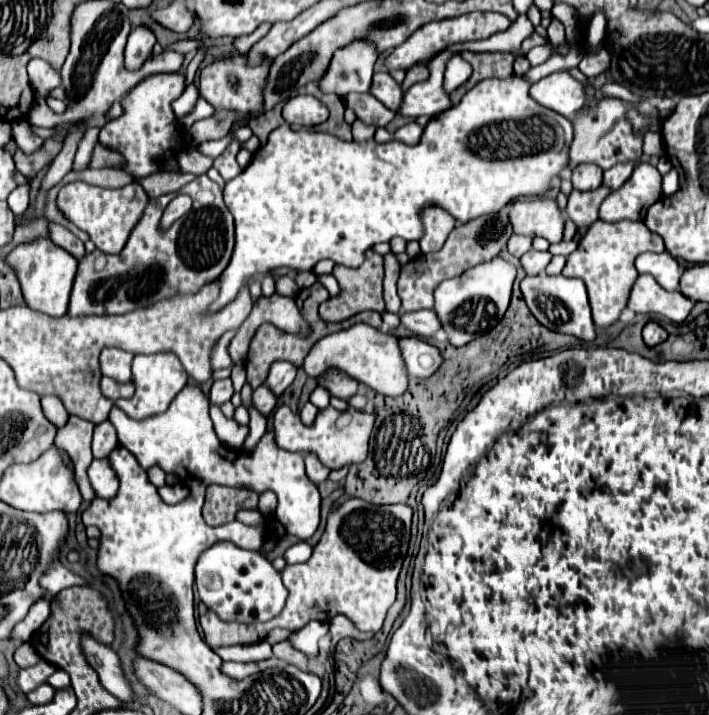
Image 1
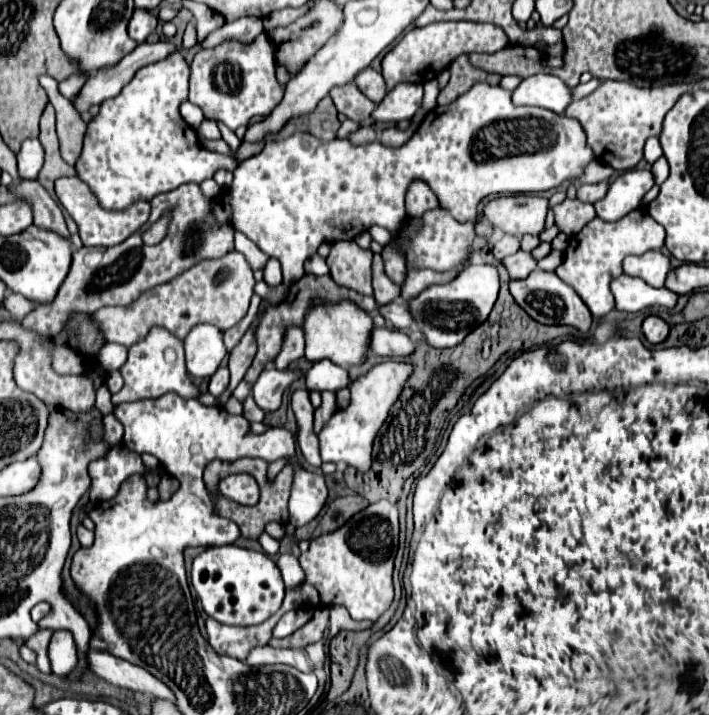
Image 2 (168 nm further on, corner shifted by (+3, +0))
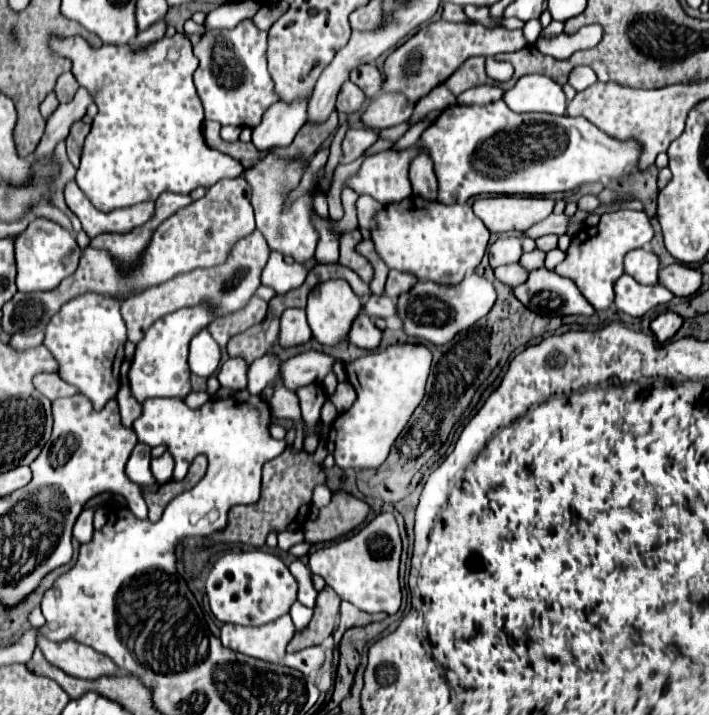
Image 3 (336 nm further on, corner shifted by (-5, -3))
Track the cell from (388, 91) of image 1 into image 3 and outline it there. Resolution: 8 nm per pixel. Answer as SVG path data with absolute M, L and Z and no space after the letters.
M364 64L356 70L352 70L350 80L368 96L380 96L382 94L382 74L378 72L378 68L374 64Z

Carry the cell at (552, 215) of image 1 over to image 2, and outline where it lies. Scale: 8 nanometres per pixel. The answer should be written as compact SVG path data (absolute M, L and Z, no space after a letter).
M510 195L488 201L482 215L508 235L540 235L548 213L548 199L538 195Z

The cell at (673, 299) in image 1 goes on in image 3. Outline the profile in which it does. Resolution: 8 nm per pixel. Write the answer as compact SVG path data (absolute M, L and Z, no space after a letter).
M624 274L616 280L614 292L616 292L614 304L618 306L618 310L622 310L630 316L644 316L654 306L666 304L674 298L674 294L668 288L664 288L662 284L642 286L628 274Z

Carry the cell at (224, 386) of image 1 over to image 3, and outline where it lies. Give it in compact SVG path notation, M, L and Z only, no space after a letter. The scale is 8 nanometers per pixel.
M230 358L222 364L222 368L218 372L218 380L224 388L242 390L242 388L246 388L246 372L248 372L248 366L244 364L244 360Z

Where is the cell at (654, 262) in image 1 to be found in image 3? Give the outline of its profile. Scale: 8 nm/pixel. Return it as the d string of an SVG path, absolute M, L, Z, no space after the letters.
M632 250L624 258L624 270L640 284L658 284L660 276L660 258L650 250Z

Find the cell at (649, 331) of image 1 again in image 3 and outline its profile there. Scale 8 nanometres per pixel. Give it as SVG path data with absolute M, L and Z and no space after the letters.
M674 312L660 314L660 316L654 318L652 324L650 324L650 328L652 328L652 332L654 332L654 336L656 336L656 340L658 340L660 344L664 344L666 340L670 340L670 338L678 332L680 326L682 326L682 318L680 318L678 314L674 314Z

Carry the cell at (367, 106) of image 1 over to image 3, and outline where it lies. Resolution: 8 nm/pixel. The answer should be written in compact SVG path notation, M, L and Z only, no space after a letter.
M344 82L340 94L338 94L338 102L336 102L336 110L344 112L344 114L352 114L352 112L360 112L362 106L366 102L364 92L352 84L352 82Z

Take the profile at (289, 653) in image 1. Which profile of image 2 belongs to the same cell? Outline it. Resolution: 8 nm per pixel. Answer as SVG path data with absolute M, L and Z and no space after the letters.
M316 609L312 619L302 629L294 631L292 635L288 635L284 639L272 639L270 645L272 647L284 647L284 649L302 649L310 643L320 641L324 629L328 627L328 615L330 615L330 609Z

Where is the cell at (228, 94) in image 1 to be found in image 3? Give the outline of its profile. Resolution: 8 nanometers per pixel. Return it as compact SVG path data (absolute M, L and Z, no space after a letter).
M252 20L240 22L232 30L208 30L206 36L194 46L194 56L200 60L194 72L194 84L204 106L206 120L216 120L222 126L254 128L260 124L262 114L278 102L274 82L266 66L268 36L258 30Z

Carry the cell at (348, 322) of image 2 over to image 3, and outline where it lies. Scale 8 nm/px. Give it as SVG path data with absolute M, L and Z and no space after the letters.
M346 280L322 282L308 296L308 308L306 308L308 326L312 330L312 336L322 346L334 348L340 342L348 340L348 332L350 332L350 328L352 328L352 324L354 324L354 320L358 318L360 312L362 312L362 300L352 292L352 288Z

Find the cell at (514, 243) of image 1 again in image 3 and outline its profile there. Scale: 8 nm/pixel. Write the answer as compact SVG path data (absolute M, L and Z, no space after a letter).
M498 238L490 246L490 266L492 268L518 262L520 256L522 256L522 240L520 238Z

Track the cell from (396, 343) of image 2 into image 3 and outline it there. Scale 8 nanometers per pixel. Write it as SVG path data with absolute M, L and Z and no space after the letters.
M362 312L360 320L356 320L356 324L352 326L352 332L348 334L350 342L358 348L364 350L376 350L382 342L382 332L374 326L374 322Z

